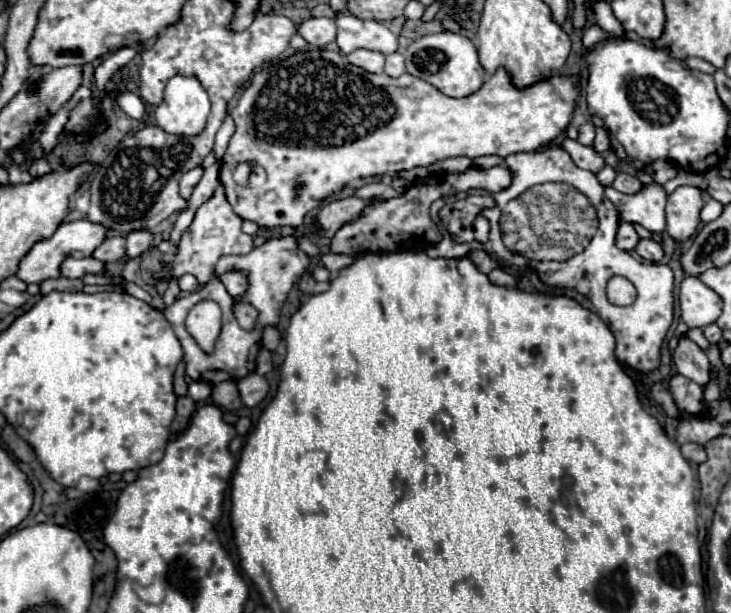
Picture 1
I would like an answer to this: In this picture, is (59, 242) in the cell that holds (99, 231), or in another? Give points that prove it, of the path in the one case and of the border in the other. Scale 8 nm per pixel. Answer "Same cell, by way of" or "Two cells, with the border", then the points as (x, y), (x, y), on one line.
Same cell, by way of (89, 240), (58, 239)

